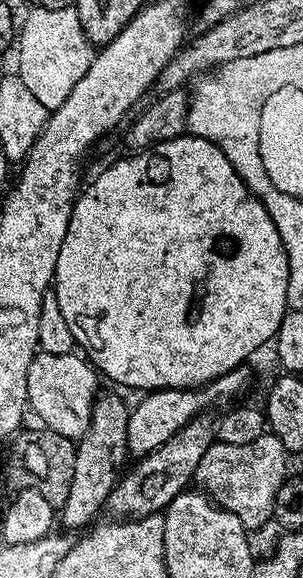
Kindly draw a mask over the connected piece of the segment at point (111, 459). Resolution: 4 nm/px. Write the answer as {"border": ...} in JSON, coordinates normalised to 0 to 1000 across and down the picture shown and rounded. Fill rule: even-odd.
{"border":[[[333,683],[304,701],[297,737],[251,768],[244,834],[231,834],[231,855],[218,855],[218,869],[205,881],[218,912],[287,915],[320,898],[314,893],[327,889],[330,879],[337,886],[353,874],[356,858],[383,843],[383,834],[413,808],[409,792],[426,791],[419,761],[426,711],[426,701],[409,701],[383,685]]]}

